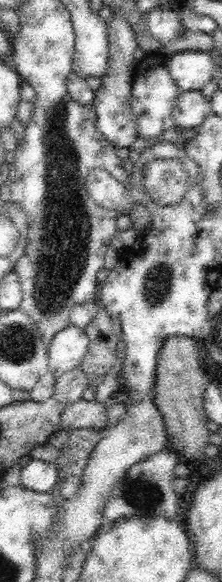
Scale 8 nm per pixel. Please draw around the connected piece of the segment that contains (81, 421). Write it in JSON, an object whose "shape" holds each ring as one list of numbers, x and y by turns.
{"shape":[[80,399,71,402,64,408,64,413,60,418,60,431,80,428,106,431,107,421,107,411,104,403,97,402,96,399,92,401]]}

